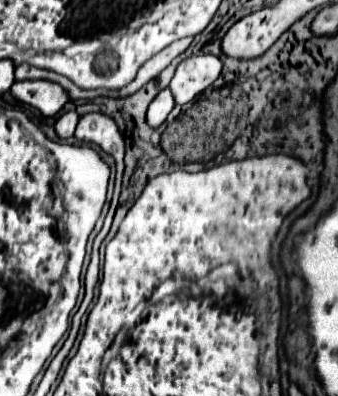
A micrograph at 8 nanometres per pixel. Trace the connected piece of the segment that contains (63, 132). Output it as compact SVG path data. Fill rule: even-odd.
M75 111L63 113L57 121L55 121L55 133L59 139L69 139L75 133L75 125L79 121L79 115Z

